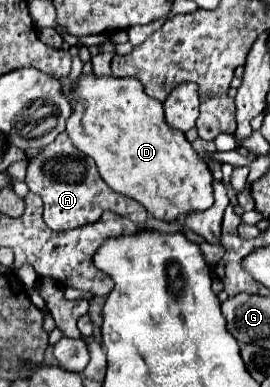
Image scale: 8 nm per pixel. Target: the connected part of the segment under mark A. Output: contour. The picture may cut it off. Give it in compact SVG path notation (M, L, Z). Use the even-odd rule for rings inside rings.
M61 133L51 145L43 149L43 153L29 161L27 179L25 183L29 189L37 195L41 195L45 203L43 219L45 223L55 231L65 231L89 223L97 223L101 219L101 213L111 209L119 213L121 217L127 217L135 221L137 225L143 225L147 219L147 211L137 201L131 201L129 197L123 197L121 193L115 193L99 175L97 165L91 157L81 153L67 133Z

